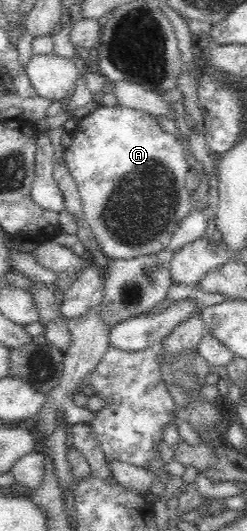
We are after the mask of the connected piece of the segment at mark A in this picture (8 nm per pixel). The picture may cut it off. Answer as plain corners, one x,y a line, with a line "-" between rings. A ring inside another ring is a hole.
117,104
101,106
81,116
77,128
66,139
63,159
77,183
83,217
103,254
109,260
125,260
167,249
179,223
195,208
186,189
185,174
189,165
179,138
165,131
149,113

